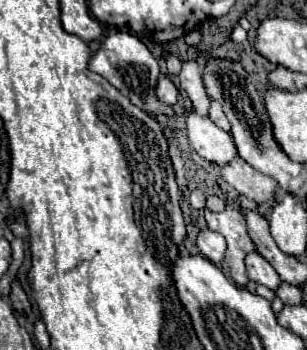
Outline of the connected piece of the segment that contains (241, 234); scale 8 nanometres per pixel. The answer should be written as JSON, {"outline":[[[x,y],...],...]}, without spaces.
{"outline":[[[226,203],[224,211],[210,211],[206,209],[204,213],[206,225],[210,231],[216,231],[224,235],[228,249],[226,249],[226,259],[222,263],[222,271],[228,279],[232,279],[236,285],[246,287],[248,275],[244,267],[244,257],[252,251],[256,251],[256,245],[252,243],[248,231],[246,231],[246,219],[240,209],[236,209],[232,203]]]}

